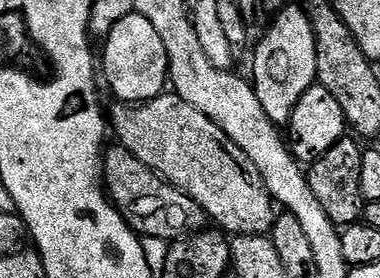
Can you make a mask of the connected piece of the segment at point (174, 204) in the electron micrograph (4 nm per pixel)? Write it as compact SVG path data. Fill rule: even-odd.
M123 145L109 147L104 156L104 183L109 200L122 214L124 221L140 237L158 237L169 242L196 235L208 224L205 212L184 191L178 190L156 171L130 154Z

